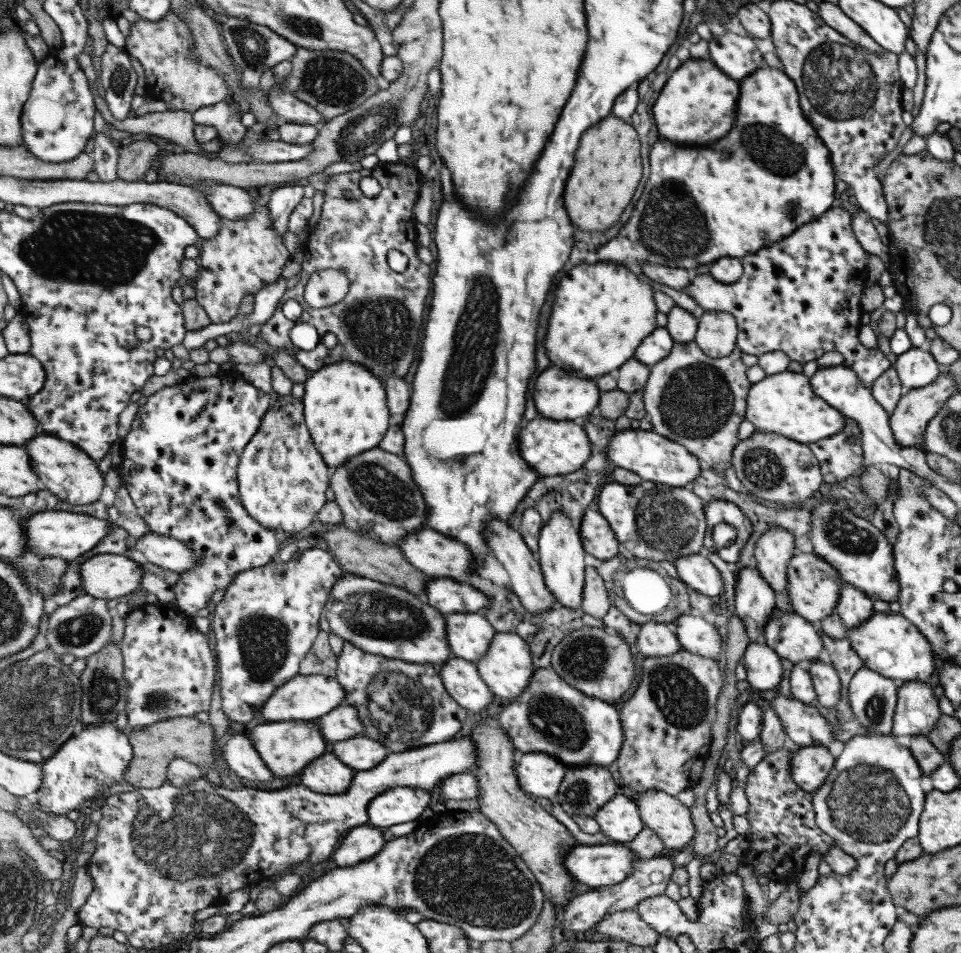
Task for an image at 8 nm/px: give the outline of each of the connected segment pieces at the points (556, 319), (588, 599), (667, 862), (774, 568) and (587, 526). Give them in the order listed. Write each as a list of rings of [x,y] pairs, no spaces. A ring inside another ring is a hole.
[[[579,264],[567,270],[553,292],[555,300],[551,306],[549,326],[545,328],[543,338],[543,348],[549,362],[563,368],[567,374],[571,370],[579,378],[601,376],[607,372],[614,374],[615,368],[621,367],[625,360],[630,360],[633,348],[639,346],[639,342],[656,327],[655,314],[658,310],[651,298],[651,288],[647,284],[637,282],[631,272],[615,264]]]
[[[585,564],[580,609],[592,618],[603,619],[611,609],[611,600],[608,599],[607,594],[603,579],[598,576],[594,566]]]
[[[658,856],[637,860],[637,862],[633,862],[633,873],[629,873],[621,882],[613,886],[595,887],[590,892],[571,898],[571,902],[567,902],[567,906],[559,910],[565,934],[571,937],[585,936],[587,930],[601,920],[604,914],[618,910],[635,910],[637,904],[643,902],[645,898],[664,895],[667,882],[670,880],[669,876],[674,869],[675,866],[668,857]]]
[[[775,525],[769,527],[756,540],[754,546],[755,568],[775,593],[775,611],[792,612],[786,593],[786,566],[795,554],[794,536],[786,529]]]
[[[590,507],[584,510],[578,533],[587,555],[604,561],[619,554],[617,553],[617,539],[607,519],[603,518],[597,509],[591,510]]]

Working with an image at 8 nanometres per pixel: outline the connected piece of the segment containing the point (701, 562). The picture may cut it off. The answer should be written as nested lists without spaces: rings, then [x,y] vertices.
[[[704,553],[688,554],[672,560],[675,574],[687,587],[708,597],[723,594],[723,582]]]

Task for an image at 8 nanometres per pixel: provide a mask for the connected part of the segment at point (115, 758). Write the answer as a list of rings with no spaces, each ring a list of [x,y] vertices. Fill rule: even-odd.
[[[114,722],[82,727],[82,731],[71,737],[57,753],[46,761],[44,783],[38,790],[35,799],[42,811],[66,815],[77,810],[93,796],[97,796],[107,786],[126,780],[131,761],[134,760],[134,745],[130,737],[117,728]]]

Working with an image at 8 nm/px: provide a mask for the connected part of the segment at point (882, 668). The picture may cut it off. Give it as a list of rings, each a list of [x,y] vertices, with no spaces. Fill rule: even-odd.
[[[873,611],[859,626],[846,631],[850,646],[862,659],[864,666],[898,683],[902,681],[927,682],[933,674],[933,656],[930,644],[922,634],[898,613]]]

